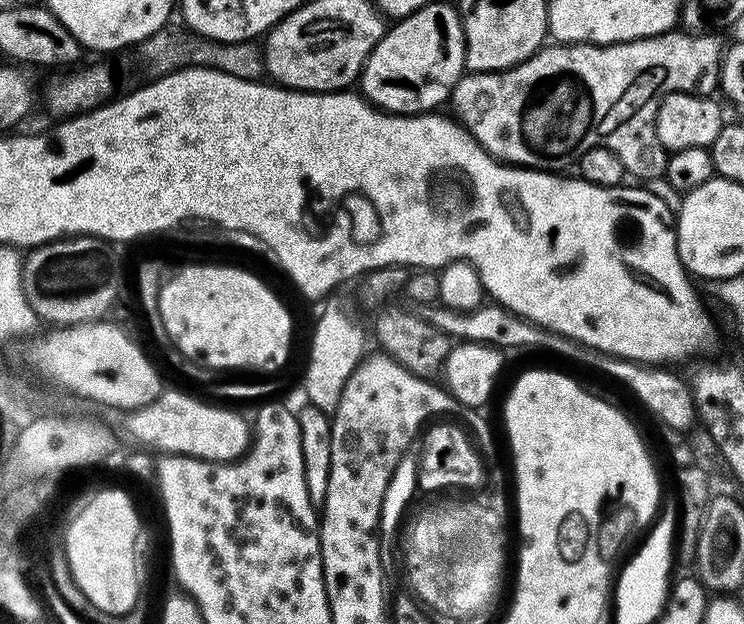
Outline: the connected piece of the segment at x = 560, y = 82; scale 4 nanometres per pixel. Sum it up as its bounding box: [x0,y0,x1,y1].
[450,30,722,182]

